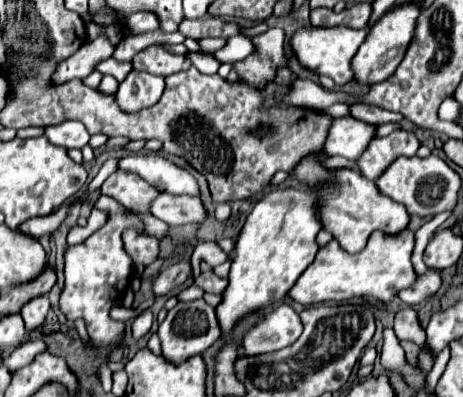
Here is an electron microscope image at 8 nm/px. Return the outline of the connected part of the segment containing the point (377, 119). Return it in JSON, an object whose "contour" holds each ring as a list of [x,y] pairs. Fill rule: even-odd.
{"contour":[[[354,103],[350,105],[350,117],[364,121],[364,123],[372,123],[372,125],[380,125],[380,123],[400,123],[402,115],[400,113],[390,113],[386,109],[374,107],[374,105],[366,105],[366,103]]]}

